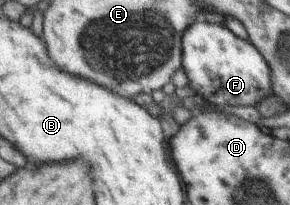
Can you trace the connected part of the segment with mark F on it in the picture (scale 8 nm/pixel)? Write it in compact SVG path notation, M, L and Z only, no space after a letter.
M196 20L190 24L181 39L182 68L188 76L188 85L197 96L210 105L221 106L252 106L258 104L264 98L274 99L272 90L272 76L266 60L262 54L248 40L242 40L221 24L210 24L204 20Z

